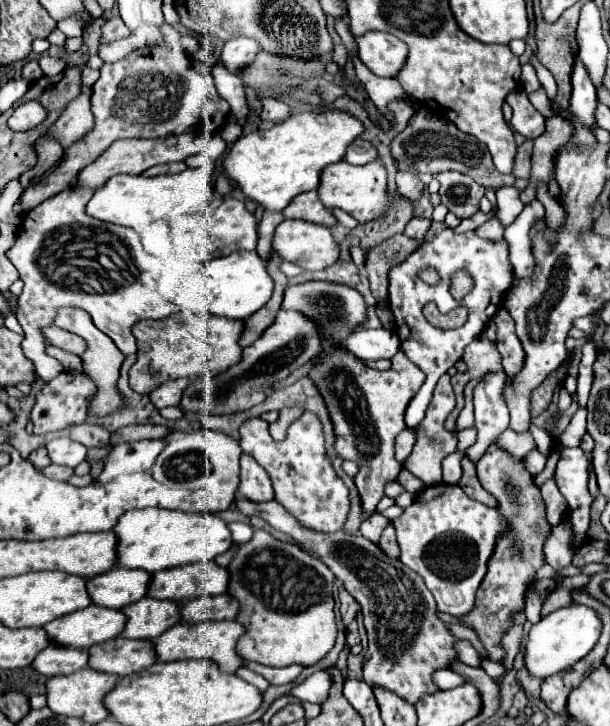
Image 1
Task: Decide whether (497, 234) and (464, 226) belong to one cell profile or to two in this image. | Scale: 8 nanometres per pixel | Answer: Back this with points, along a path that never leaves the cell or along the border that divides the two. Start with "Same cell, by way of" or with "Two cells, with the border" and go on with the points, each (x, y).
Two cells, with the border (475, 231), (477, 230), (477, 228), (479, 228), (479, 226), (485, 224), (487, 220), (491, 220), (491, 218), (494, 218)

